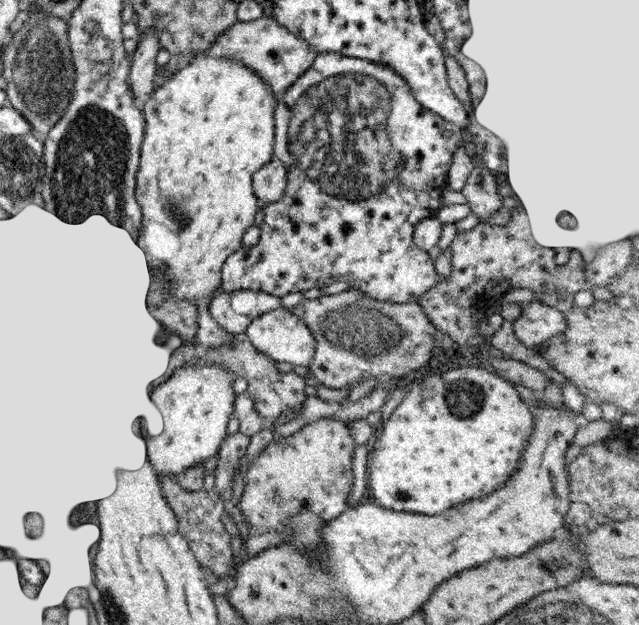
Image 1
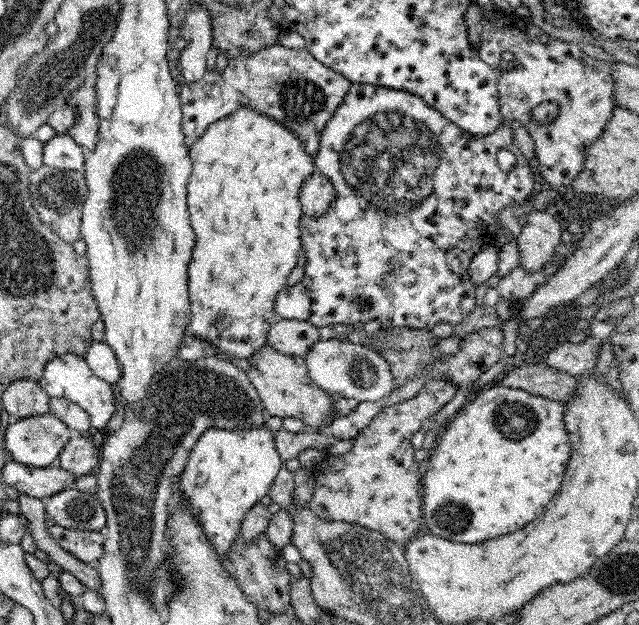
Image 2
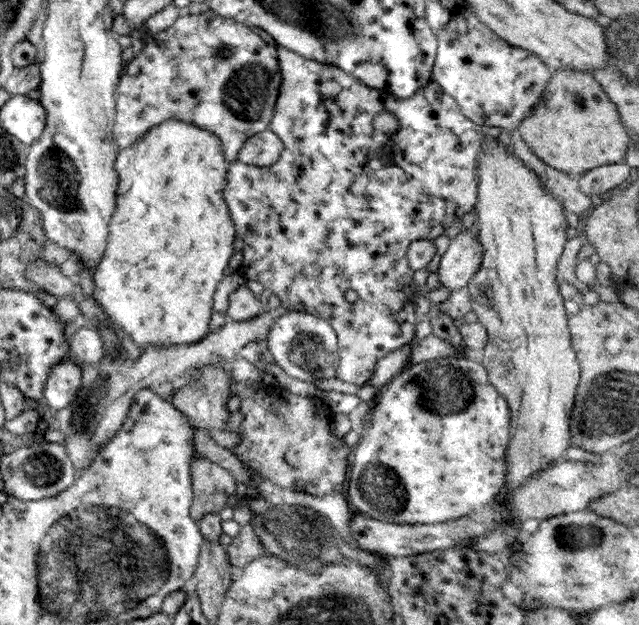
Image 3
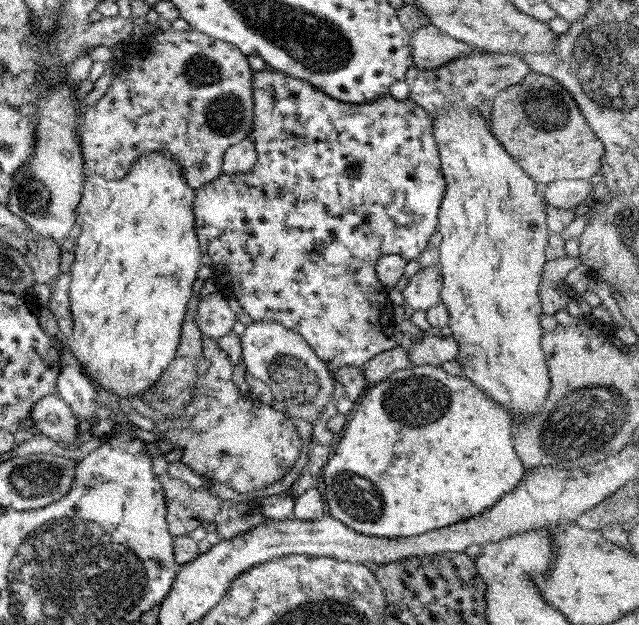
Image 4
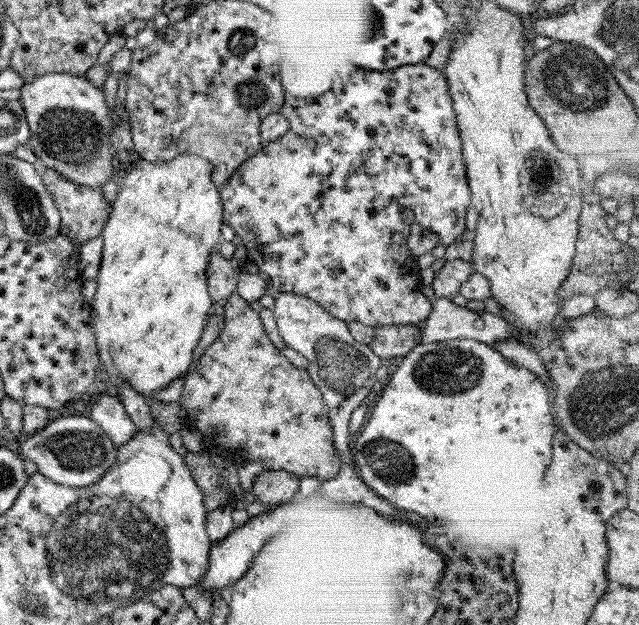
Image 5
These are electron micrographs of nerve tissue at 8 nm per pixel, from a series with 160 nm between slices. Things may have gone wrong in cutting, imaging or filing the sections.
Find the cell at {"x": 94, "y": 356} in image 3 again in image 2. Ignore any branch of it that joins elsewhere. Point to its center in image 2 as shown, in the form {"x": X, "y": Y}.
{"x": 100, "y": 359}

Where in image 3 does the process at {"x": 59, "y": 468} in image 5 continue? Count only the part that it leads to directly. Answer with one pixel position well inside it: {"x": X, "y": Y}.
{"x": 33, "y": 473}

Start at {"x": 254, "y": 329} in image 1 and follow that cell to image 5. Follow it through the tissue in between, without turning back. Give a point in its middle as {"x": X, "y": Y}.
{"x": 343, "y": 370}

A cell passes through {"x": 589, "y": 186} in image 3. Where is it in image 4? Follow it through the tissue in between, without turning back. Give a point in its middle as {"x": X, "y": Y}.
{"x": 562, "y": 194}

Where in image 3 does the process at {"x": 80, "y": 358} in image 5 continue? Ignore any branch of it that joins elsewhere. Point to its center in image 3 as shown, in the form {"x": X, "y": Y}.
{"x": 6, "y": 333}

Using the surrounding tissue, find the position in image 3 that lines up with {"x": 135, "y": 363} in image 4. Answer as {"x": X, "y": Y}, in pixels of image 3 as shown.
{"x": 158, "y": 348}

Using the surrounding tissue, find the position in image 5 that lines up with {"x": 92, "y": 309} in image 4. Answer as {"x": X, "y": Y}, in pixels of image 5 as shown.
{"x": 127, "y": 281}

